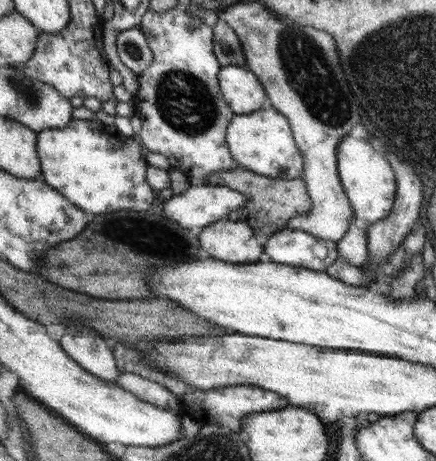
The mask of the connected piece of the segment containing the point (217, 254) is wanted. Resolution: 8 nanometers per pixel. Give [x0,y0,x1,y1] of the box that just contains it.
[199,219,263,263]

